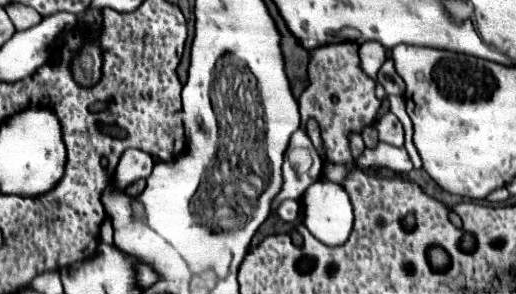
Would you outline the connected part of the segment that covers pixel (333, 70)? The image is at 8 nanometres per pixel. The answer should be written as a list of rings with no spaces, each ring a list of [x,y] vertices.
[[[336,42],[326,44],[320,48],[310,50],[310,62],[308,62],[308,86],[300,94],[300,116],[302,116],[302,128],[304,122],[314,118],[320,124],[322,130],[322,148],[324,148],[324,160],[334,164],[352,164],[352,154],[348,148],[348,136],[352,132],[360,134],[366,126],[374,124],[381,101],[374,94],[374,80],[366,76],[366,72],[360,68],[358,60],[358,44],[356,42]]]

